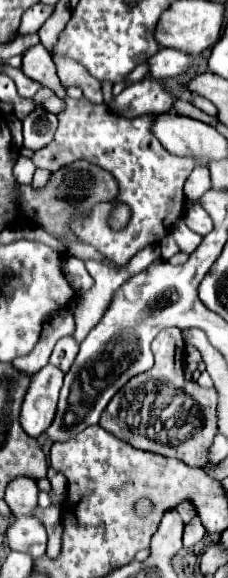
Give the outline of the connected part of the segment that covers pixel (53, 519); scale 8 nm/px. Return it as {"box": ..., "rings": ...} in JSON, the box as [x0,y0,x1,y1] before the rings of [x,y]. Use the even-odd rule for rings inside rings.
{"box":[34,506,64,558],"rings":[[[36,506],[34,518],[38,518],[48,532],[48,552],[46,554],[50,558],[56,558],[60,554],[60,538],[62,538],[62,530],[64,530],[60,508],[58,506],[48,506],[48,508]]]}

